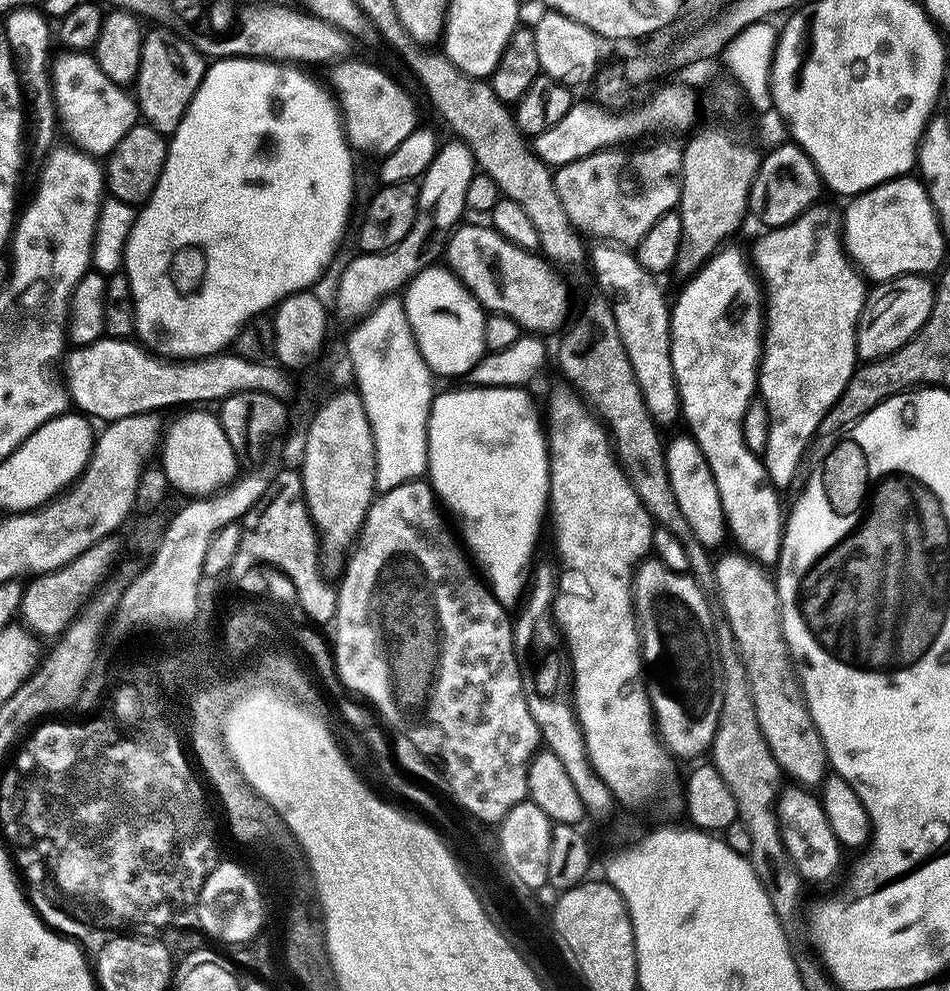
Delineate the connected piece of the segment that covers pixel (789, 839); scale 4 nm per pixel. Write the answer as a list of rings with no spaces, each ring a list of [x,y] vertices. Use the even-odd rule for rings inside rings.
[[[803,786],[788,787],[781,791],[776,801],[776,817],[780,823],[782,842],[786,842],[786,850],[805,881],[828,884],[839,874],[844,864],[845,849],[841,848],[834,830],[830,830],[830,818],[826,818],[826,810],[820,803],[819,795]]]

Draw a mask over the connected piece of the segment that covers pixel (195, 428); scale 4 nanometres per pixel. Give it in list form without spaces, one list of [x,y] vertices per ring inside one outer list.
[[[188,410],[178,417],[162,436],[160,461],[169,487],[184,494],[186,498],[203,498],[224,491],[240,474],[237,453],[226,432],[222,430],[219,417],[206,413],[206,410]]]

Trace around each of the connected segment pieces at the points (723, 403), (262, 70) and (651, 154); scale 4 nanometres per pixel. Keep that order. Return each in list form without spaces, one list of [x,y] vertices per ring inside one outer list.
[[[732,247],[721,248],[702,271],[685,283],[688,285],[671,305],[674,378],[680,387],[683,423],[688,423],[687,431],[696,440],[713,470],[731,539],[736,539],[740,543],[739,551],[757,564],[776,566],[784,549],[786,508],[780,505],[781,493],[768,477],[763,459],[751,452],[744,437],[744,423],[760,387],[760,362],[764,359],[766,331],[766,292],[750,263],[749,253],[745,249],[743,252]]]
[[[217,59],[209,67],[206,78],[182,122],[178,126],[175,136],[171,137],[168,145],[168,161],[166,170],[158,182],[158,190],[148,199],[148,203],[139,209],[134,230],[130,230],[130,242],[126,242],[126,254],[124,255],[123,271],[128,272],[128,280],[132,283],[132,304],[136,307],[136,332],[139,343],[147,348],[149,352],[173,362],[187,362],[190,360],[204,360],[208,356],[219,356],[227,353],[235,345],[240,332],[247,328],[254,319],[259,316],[271,313],[277,304],[281,304],[286,298],[290,298],[299,292],[307,292],[315,289],[316,283],[324,276],[324,271],[332,264],[332,259],[336,256],[336,251],[340,248],[340,239],[348,232],[348,219],[352,216],[352,203],[356,200],[356,168],[352,165],[353,149],[350,147],[347,135],[344,130],[344,121],[340,115],[340,109],[334,99],[333,93],[327,87],[324,88],[312,76],[307,76],[305,69],[300,66],[289,66],[287,63],[277,63],[272,60],[260,59]]]
[[[678,143],[656,144],[653,148],[644,148],[641,152],[628,152],[632,150],[621,150],[620,148],[608,148],[604,152],[595,152],[590,154],[590,158],[582,158],[578,162],[570,162],[564,168],[555,169],[556,189],[558,190],[558,198],[562,198],[562,207],[566,210],[566,218],[570,218],[572,227],[585,237],[597,236],[597,241],[607,242],[612,246],[623,246],[625,249],[634,250],[642,242],[642,238],[646,238],[646,234],[650,234],[650,230],[654,230],[654,226],[658,226],[658,222],[662,222],[662,218],[666,218],[666,214],[677,211],[680,207],[680,195],[682,194],[682,178],[684,177],[684,153],[681,145]]]

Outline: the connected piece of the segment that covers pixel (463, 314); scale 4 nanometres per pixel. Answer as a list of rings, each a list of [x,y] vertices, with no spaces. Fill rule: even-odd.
[[[444,266],[436,267],[425,268],[408,285],[402,296],[406,314],[409,316],[410,326],[413,327],[418,349],[429,364],[431,372],[440,378],[441,376],[466,378],[486,355],[486,322],[488,316],[484,307],[474,298],[474,294],[470,294],[467,286],[451,270]]]

